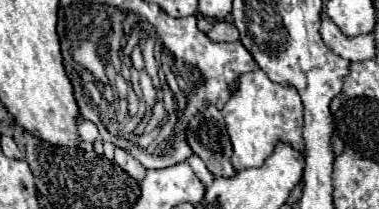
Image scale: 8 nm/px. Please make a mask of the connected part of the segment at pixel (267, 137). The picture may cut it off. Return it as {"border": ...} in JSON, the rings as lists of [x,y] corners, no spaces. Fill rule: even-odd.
{"border":[[[262,69],[238,77],[238,87],[222,109],[228,137],[232,141],[232,165],[236,171],[260,167],[272,155],[278,143],[306,151],[302,137],[302,101],[298,91],[286,83],[274,83]]]}

